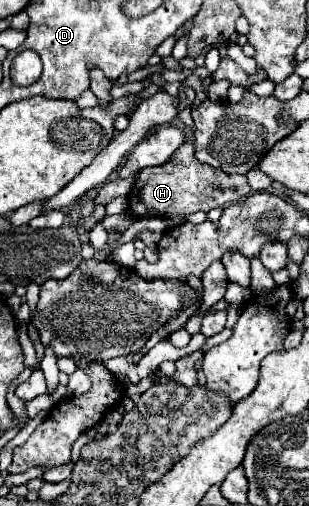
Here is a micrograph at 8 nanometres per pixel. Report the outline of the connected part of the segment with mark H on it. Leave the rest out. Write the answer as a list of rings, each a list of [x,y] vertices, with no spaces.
[[[184,142],[172,156],[170,162],[154,168],[146,168],[138,172],[138,180],[134,184],[130,196],[130,210],[138,218],[154,218],[154,216],[174,216],[174,214],[192,214],[198,210],[212,210],[232,202],[238,202],[250,194],[250,186],[246,176],[230,176],[220,172],[218,168],[210,168],[210,164],[202,164],[194,156],[194,146]]]

